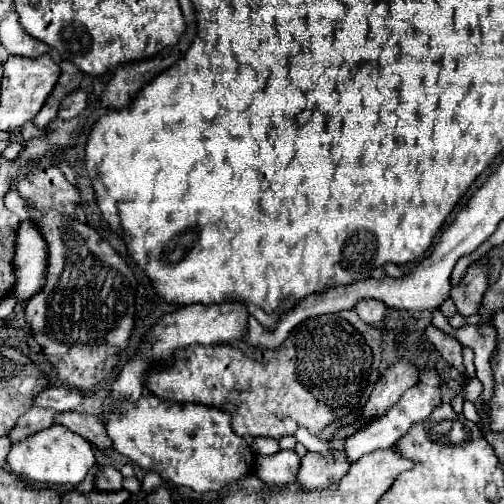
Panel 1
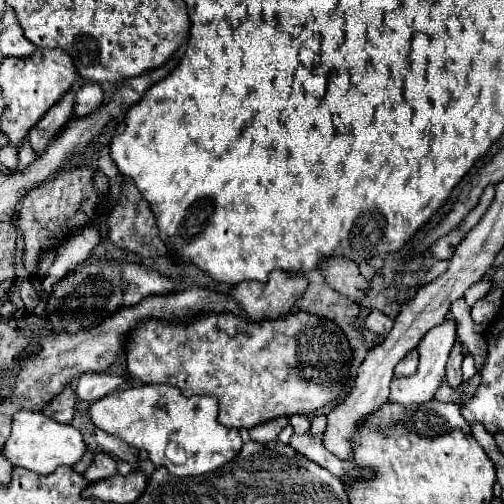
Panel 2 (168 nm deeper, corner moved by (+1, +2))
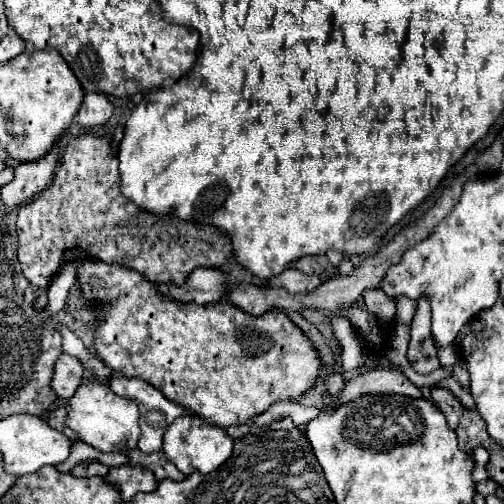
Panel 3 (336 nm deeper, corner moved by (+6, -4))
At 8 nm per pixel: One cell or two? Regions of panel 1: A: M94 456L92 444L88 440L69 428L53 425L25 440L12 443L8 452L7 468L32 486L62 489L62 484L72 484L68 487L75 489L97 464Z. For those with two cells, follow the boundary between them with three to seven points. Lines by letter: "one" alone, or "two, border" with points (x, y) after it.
A: one

